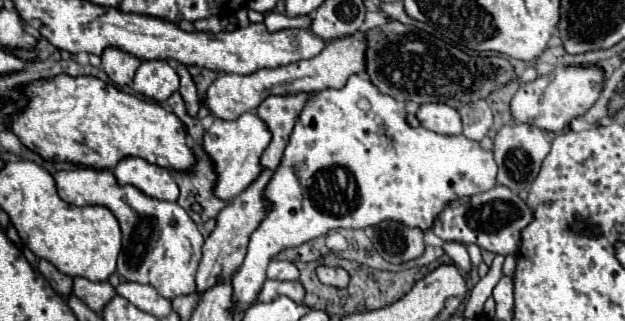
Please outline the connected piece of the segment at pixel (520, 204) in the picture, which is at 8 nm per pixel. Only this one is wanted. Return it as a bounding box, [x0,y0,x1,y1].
[432,186,534,254]

